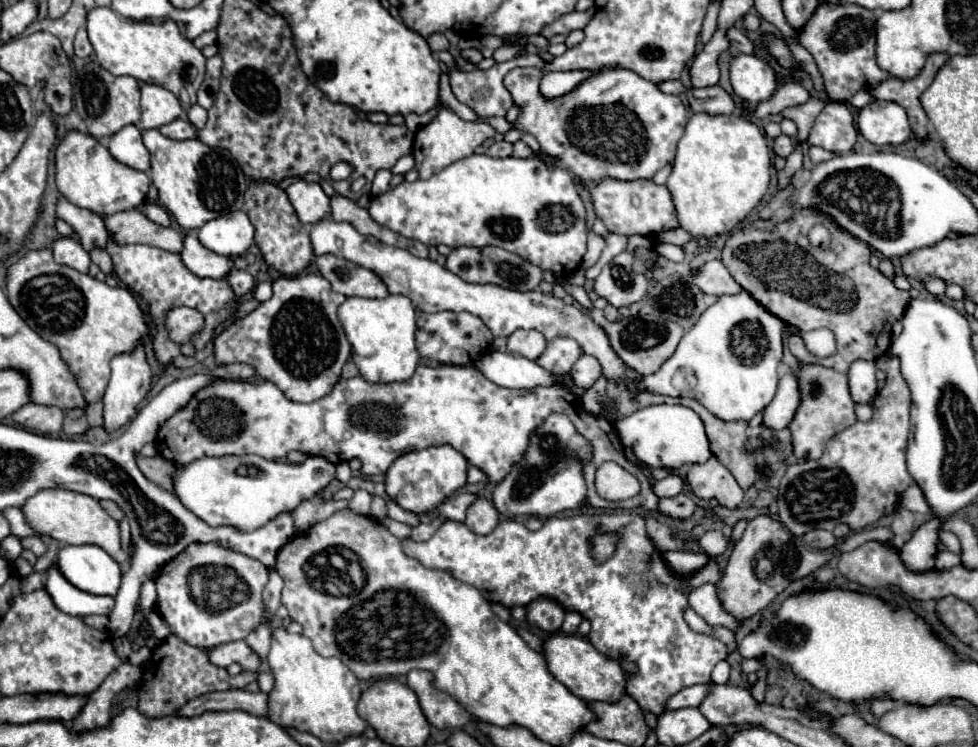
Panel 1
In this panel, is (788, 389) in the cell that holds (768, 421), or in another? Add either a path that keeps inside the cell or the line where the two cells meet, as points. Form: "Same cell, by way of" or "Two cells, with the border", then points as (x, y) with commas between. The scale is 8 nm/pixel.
Same cell, by way of (779, 405)

